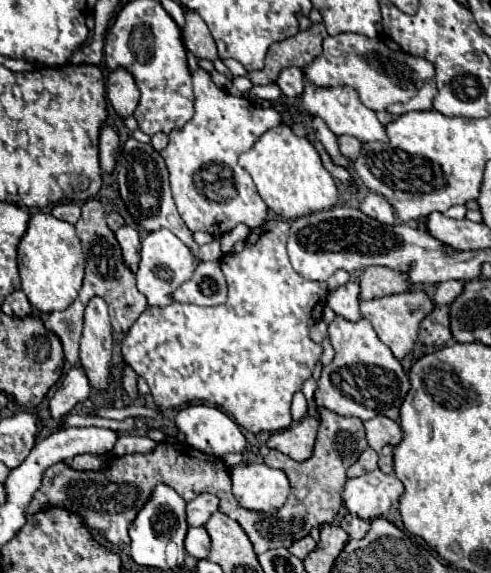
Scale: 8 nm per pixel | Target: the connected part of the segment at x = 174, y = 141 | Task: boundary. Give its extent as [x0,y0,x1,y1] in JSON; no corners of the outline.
[161,68,281,236]

